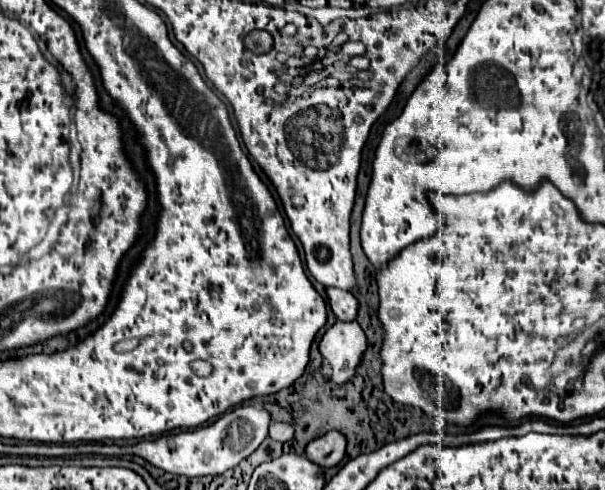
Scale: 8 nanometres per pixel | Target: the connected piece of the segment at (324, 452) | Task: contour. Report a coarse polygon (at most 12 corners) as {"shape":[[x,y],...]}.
{"shape":[[339,431],[313,439],[305,455],[327,467],[343,459],[345,437]]}

